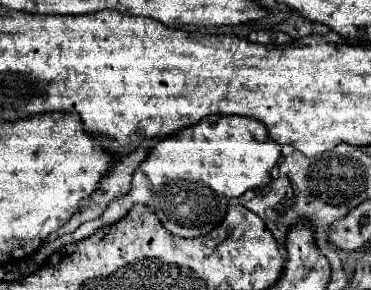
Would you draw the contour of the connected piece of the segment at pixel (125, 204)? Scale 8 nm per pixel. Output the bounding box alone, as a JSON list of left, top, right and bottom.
[26,115,280,267]

